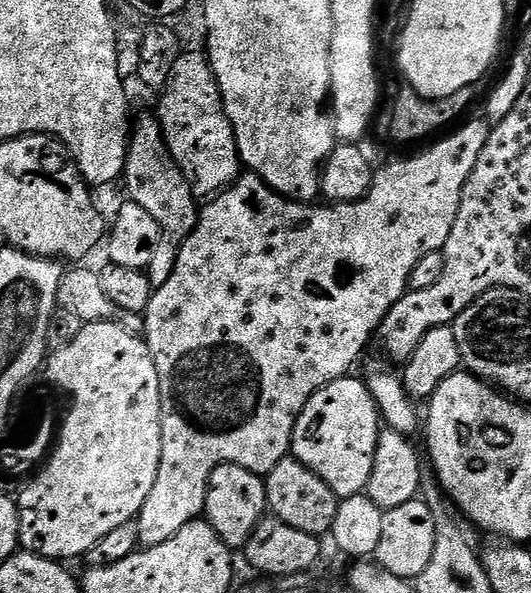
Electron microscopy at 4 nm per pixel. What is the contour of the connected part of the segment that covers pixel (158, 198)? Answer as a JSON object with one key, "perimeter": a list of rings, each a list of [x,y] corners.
{"perimeter":[[[155,115],[144,116],[137,124],[135,121],[130,132],[128,157],[122,180],[123,183],[128,183],[131,201],[142,206],[144,210],[150,210],[150,214],[154,214],[154,218],[160,224],[160,245],[154,254],[154,262],[150,262],[146,270],[153,289],[160,288],[162,282],[166,282],[166,278],[170,278],[174,270],[180,245],[194,230],[198,215],[198,196],[183,169],[176,164],[176,159],[164,140],[159,119]]]}

